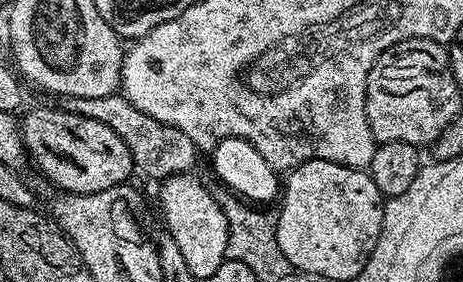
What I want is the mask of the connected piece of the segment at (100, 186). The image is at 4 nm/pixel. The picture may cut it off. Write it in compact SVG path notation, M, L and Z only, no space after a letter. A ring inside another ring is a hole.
M40 106L37 110L29 112L19 123L20 132L24 139L27 153L44 169L44 174L57 186L57 191L66 194L93 194L94 192L106 192L123 187L123 182L131 174L134 174L130 148L106 124L98 124L98 120L90 120L81 114L75 114L63 108L55 110L52 106Z

